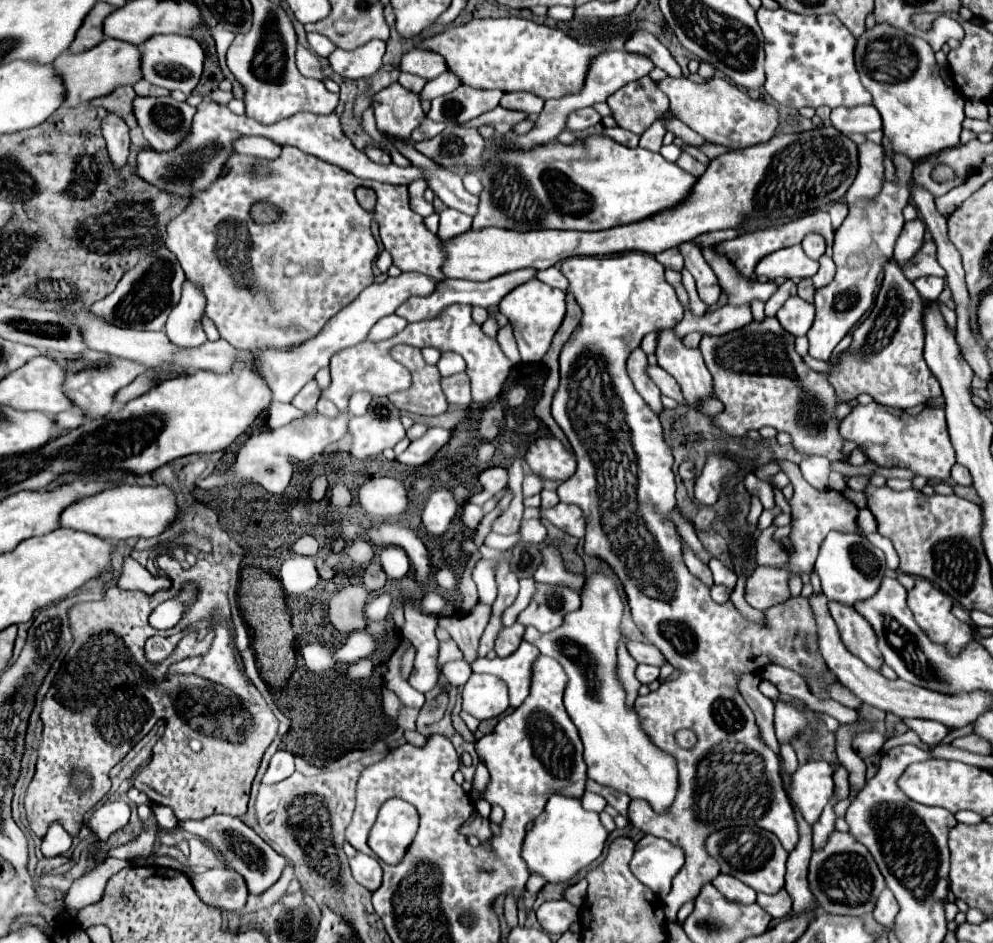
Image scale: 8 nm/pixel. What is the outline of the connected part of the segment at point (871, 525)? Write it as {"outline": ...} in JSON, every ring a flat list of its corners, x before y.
{"outline":[[869,509,859,511,859,527,861,527,863,535,877,531,877,521,875,521,875,517,873,517,873,513]]}

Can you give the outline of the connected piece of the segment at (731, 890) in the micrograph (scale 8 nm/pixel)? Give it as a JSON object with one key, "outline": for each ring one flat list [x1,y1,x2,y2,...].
{"outline":[[717,875,713,879,713,885,725,895,725,899,729,901,735,901,735,903,741,903,741,905,749,905,749,903,755,903,755,891,745,885,743,881,731,877,731,875]]}

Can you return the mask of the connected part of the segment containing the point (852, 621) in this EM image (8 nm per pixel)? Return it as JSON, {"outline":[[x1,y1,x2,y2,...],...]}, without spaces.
{"outline":[[829,603,829,611,837,623,845,647,855,657,859,657,867,667,881,671,883,657,879,655,875,643,875,631,871,631,871,625,853,607,847,607,843,603]]}

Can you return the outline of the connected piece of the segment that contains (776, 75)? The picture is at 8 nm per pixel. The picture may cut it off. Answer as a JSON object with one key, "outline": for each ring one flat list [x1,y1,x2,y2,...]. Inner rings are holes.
{"outline":[[759,9,757,21,765,37,765,91,787,107,855,107,837,103,871,103,871,93,861,85,855,69,855,37,835,15,799,15,787,9],[837,101,837,103,805,103]]}

